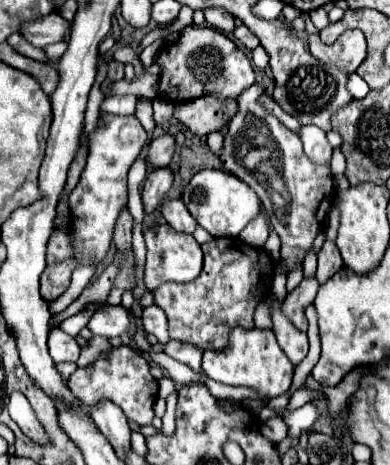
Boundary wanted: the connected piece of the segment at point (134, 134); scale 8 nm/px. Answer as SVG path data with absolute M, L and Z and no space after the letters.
M99 112L97 128L89 136L89 156L77 188L69 194L69 208L73 218L73 258L83 264L99 264L113 240L115 220L127 206L127 172L135 158L147 144L147 132L141 122L131 116L115 116Z

